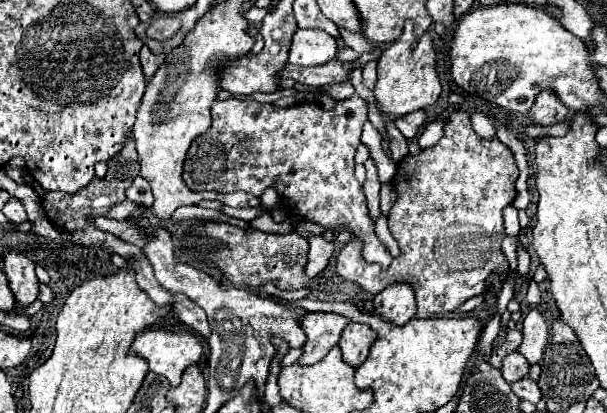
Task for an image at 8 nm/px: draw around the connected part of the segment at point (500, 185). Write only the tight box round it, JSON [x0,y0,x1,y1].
[336,110,518,318]

